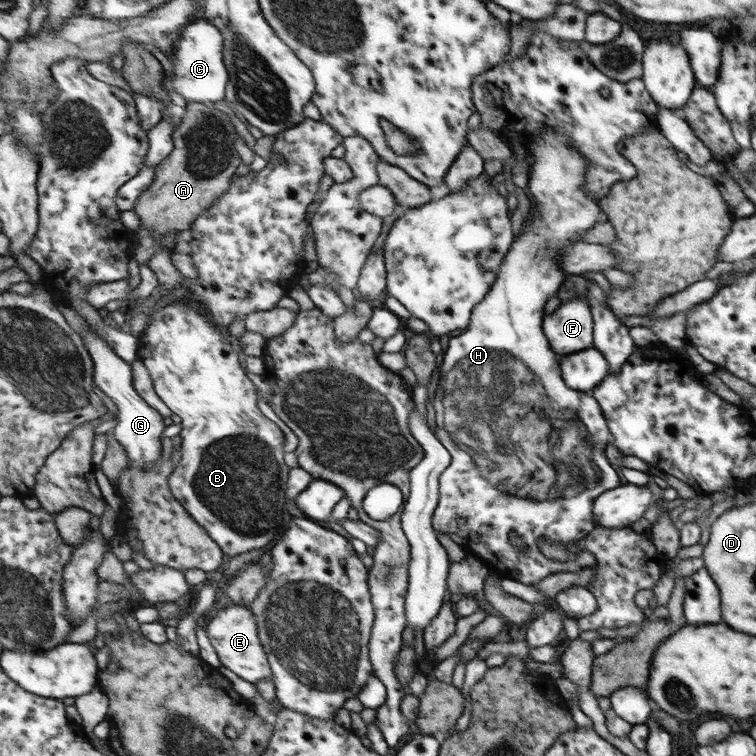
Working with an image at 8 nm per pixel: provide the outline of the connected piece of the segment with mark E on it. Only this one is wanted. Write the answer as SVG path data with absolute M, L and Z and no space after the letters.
M230 605L222 609L205 628L223 663L222 666L230 668L241 678L255 684L260 680L275 679L268 652L261 640L259 618L253 612L253 609L246 605Z

